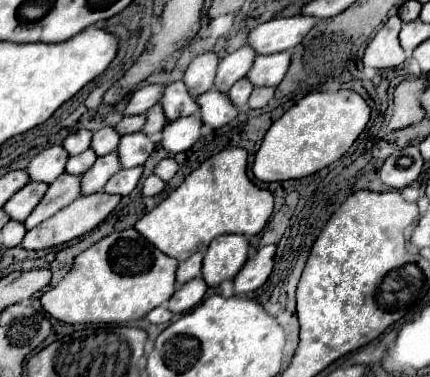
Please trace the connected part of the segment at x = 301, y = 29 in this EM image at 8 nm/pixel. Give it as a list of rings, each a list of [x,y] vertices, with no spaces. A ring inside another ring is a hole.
[[[291,16],[291,18],[273,18],[265,24],[253,28],[247,36],[247,46],[255,50],[255,54],[275,54],[289,48],[295,48],[305,34],[313,28],[315,18]]]

